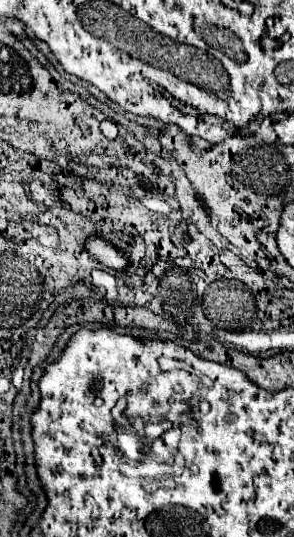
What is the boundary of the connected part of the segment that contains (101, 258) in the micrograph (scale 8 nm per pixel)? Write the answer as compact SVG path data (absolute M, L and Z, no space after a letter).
M100 235L88 237L84 243L84 249L94 261L98 261L98 263L114 269L114 271L126 271L130 267L128 255Z

